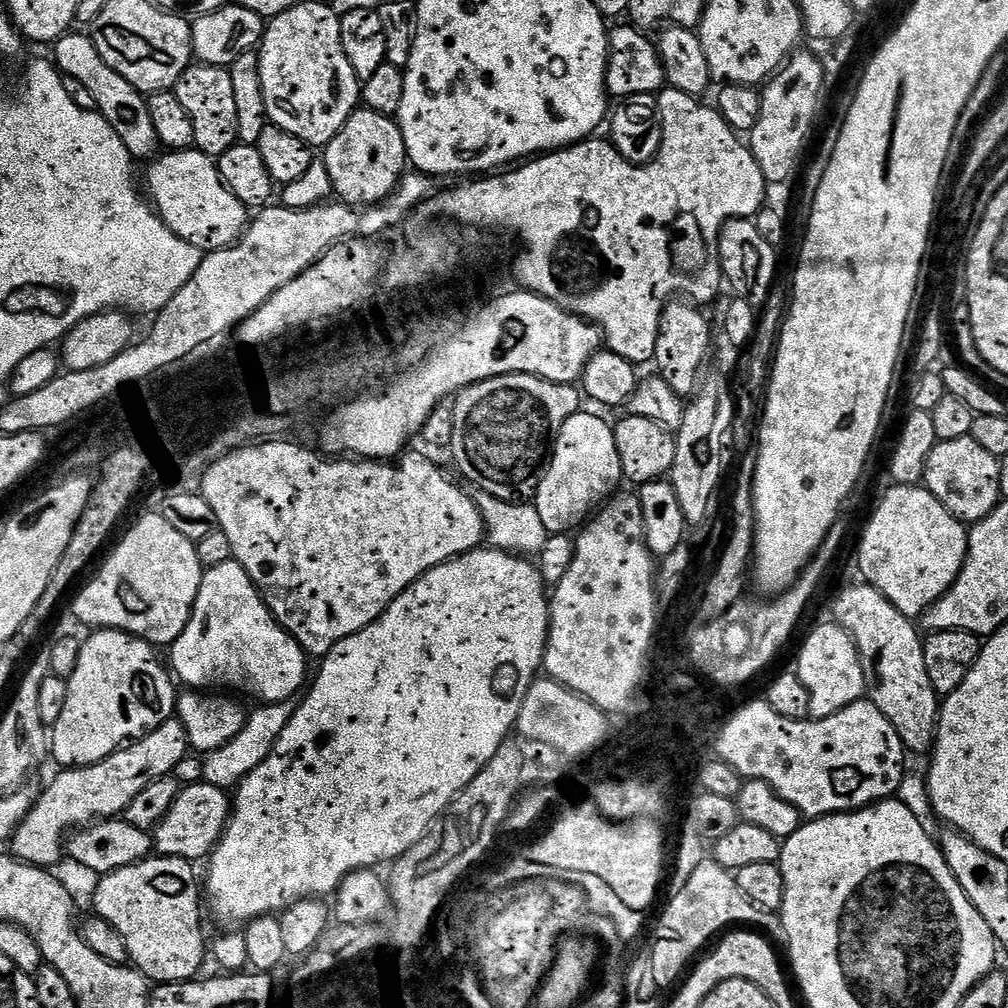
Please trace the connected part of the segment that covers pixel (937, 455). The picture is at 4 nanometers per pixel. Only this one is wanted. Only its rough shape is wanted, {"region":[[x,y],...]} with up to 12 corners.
{"region":[[972,436],[941,440],[922,484],[971,526],[1002,497],[1000,462]]}

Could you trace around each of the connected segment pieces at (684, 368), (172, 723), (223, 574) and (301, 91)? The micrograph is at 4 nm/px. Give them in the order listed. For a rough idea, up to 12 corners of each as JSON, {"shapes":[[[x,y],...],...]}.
{"shapes":[[[673,298],[660,319],[655,371],[681,398],[695,393],[712,328]],[[173,718],[102,762],[57,771],[10,841],[52,866],[69,833],[119,817],[189,752]],[[233,559],[205,571],[170,668],[292,700],[310,663]],[[327,3],[271,17],[258,45],[271,123],[330,143],[362,100]]]}

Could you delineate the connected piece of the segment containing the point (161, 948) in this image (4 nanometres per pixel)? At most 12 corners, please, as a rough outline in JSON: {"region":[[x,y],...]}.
{"region":[[157,855],[99,877],[95,915],[157,985],[201,975],[202,884]]}

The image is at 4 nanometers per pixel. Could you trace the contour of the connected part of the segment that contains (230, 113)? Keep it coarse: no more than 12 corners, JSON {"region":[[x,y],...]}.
{"region":[[193,63],[175,89],[194,148],[219,158],[238,143],[228,68]]}

